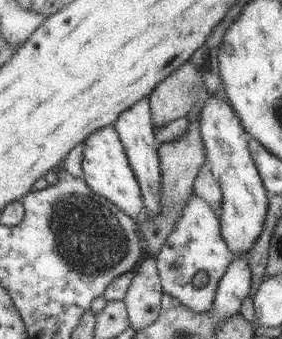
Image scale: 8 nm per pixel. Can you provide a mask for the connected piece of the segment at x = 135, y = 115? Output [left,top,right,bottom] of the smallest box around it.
[113,97,161,225]

